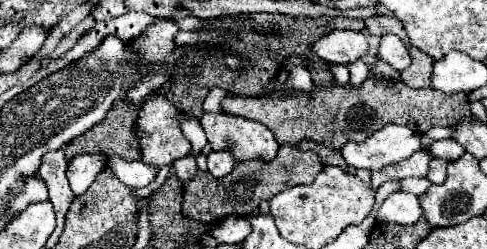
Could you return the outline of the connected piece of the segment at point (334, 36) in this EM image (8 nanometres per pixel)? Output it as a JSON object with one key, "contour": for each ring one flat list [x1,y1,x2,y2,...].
{"contour":[[330,31,312,43,312,53,328,63,350,65,362,59,368,51,368,41,360,31]]}

